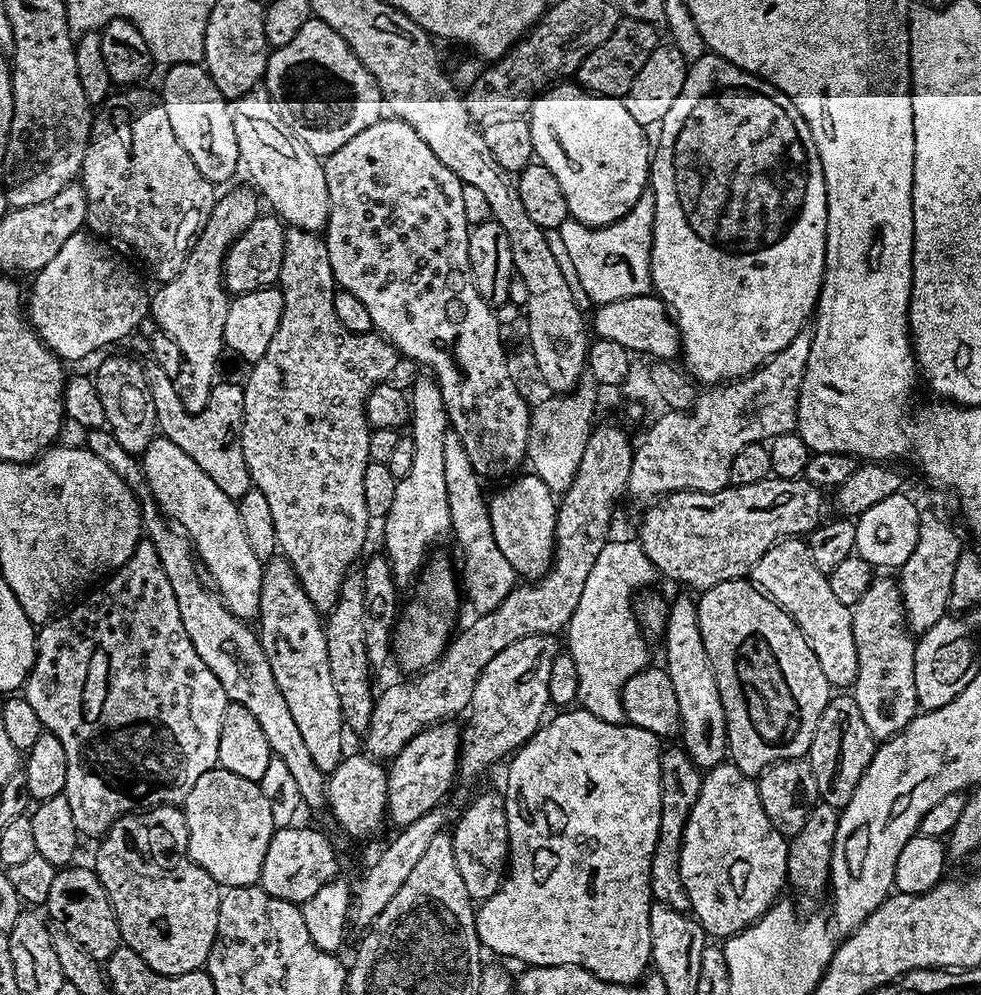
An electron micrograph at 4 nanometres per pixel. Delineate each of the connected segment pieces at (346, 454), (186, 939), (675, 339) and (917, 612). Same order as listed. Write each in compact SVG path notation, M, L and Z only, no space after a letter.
M289 227L284 233L284 253L282 254L282 270L278 281L280 293L284 295L284 313L280 319L278 330L261 360L251 365L252 373L248 376L248 384L244 389L244 429L242 430L242 454L246 458L246 466L252 475L252 483L262 494L266 494L266 502L270 502L270 515L274 517L274 534L278 534L278 548L283 559L292 563L302 590L306 590L306 598L316 605L316 611L327 614L340 601L340 592L344 582L353 571L352 563L361 559L360 551L368 540L368 523L370 517L366 510L366 498L362 494L362 474L366 474L366 466L370 463L370 425L368 422L368 398L372 391L389 379L388 376L396 368L398 353L390 341L375 331L351 332L334 314L334 298L338 291L336 279L332 277L332 267L328 257L327 243L317 233L307 232L301 228Z
M162 804L159 808L130 812L108 827L99 844L94 871L116 911L121 941L133 948L159 976L177 976L203 969L218 930L222 888L188 856L188 827L183 811Z
M649 294L618 298L618 302L606 302L599 305L595 311L596 313L590 316L590 328L599 339L618 342L618 346L626 346L629 354L641 352L644 356L656 356L652 358L660 362L672 362L681 355L680 330L669 305L659 296Z
M921 511L918 546L914 546L914 554L910 554L910 558L906 558L906 562L898 569L904 623L907 624L909 632L919 634L930 630L930 626L949 615L950 585L961 551L960 536L952 529L951 522L936 512Z

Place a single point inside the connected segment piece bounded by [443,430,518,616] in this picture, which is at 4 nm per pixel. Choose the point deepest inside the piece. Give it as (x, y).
(488, 577)

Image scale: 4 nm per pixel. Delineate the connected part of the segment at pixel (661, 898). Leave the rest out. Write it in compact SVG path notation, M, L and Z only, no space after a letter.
M665 747L661 751L660 817L658 818L658 842L654 846L654 854L650 862L650 890L653 901L670 906L679 912L688 912L690 909L690 898L682 886L680 877L684 827L690 818L690 810L694 806L694 802L698 802L698 794L703 781L702 769L696 765L683 747Z

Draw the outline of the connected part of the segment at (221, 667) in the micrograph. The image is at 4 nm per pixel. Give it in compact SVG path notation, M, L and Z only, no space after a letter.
M107 427L89 428L88 443L86 445L122 482L128 484L128 489L136 495L140 505L140 515L142 517L142 532L148 541L158 550L158 560L162 562L162 568L166 570L166 578L170 578L170 587L174 589L174 598L178 602L178 614L182 614L182 626L186 634L190 634L190 642L194 642L194 650L206 666L210 666L210 674L222 682L222 690L226 690L229 701L238 706L246 706L254 718L258 718L258 726L262 726L262 732L266 734L266 742L270 742L273 757L282 762L290 769L290 774L294 777L294 782L298 786L303 807L320 808L325 807L328 800L328 789L326 787L326 773L318 770L314 766L314 758L310 758L310 750L306 747L306 742L302 738L302 733L298 731L298 725L294 722L294 717L290 714L290 709L286 707L286 698L282 698L282 690L278 690L278 682L274 682L274 670L270 670L270 658L266 658L266 650L262 650L262 642L259 635L254 631L253 625L246 620L240 620L224 605L224 599L220 597L219 592L206 579L202 571L202 565L197 557L196 549L192 547L191 538L186 535L177 525L173 524L160 507L156 505L156 499L152 497L150 486L144 480L144 469L141 461L133 453L122 450L122 445L118 443L118 438L109 432Z

